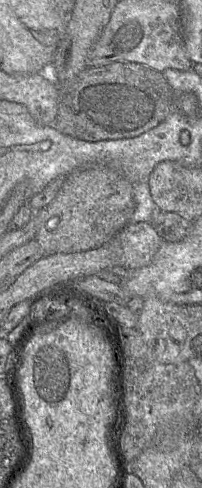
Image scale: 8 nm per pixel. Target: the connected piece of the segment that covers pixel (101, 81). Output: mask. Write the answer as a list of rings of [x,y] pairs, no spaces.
[[[135,62],[87,67],[74,78],[59,84],[58,95],[55,128],[63,134],[90,142],[139,136],[159,125],[176,108],[175,96],[162,72]]]

